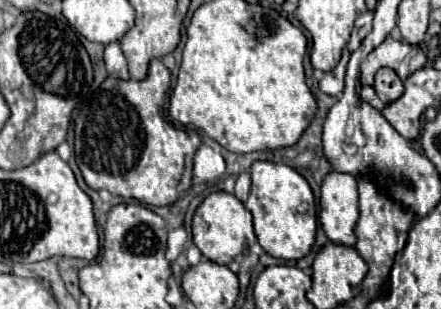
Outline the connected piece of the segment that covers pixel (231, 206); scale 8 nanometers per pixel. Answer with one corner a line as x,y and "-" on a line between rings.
217,191
211,193
195,211
193,215
193,243
199,247
205,259
219,263
219,265
229,265
235,257
247,251
251,243
257,241
253,233
253,223
251,223
251,213
245,209
245,205
231,193

